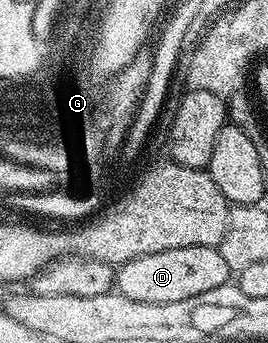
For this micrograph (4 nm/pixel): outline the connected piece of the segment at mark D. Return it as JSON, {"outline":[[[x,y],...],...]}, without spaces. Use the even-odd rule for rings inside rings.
{"outline":[[[183,246],[179,250],[163,250],[159,254],[147,254],[120,265],[115,272],[115,288],[122,296],[135,298],[135,302],[183,302],[183,298],[195,298],[197,294],[207,294],[217,286],[230,283],[231,271],[223,260],[220,247]]]}

